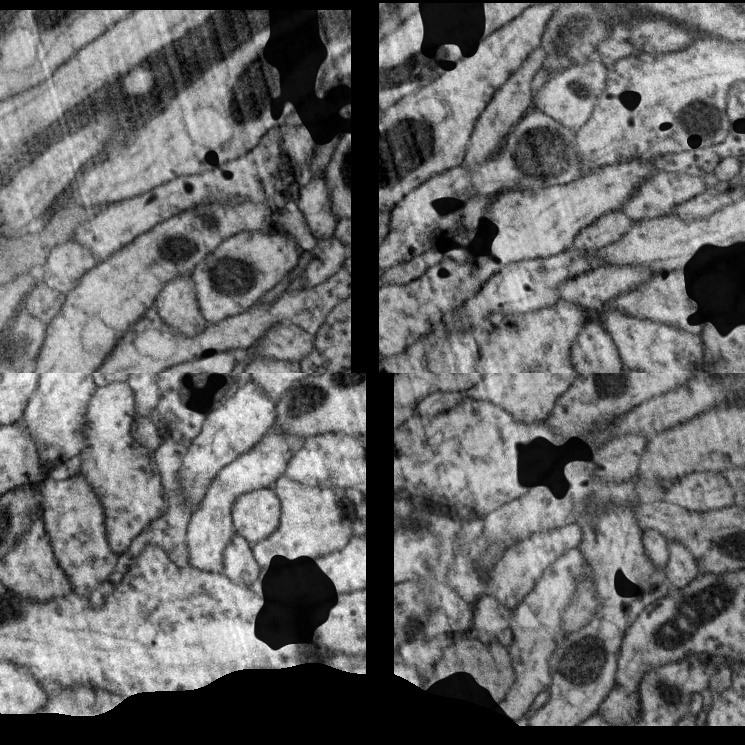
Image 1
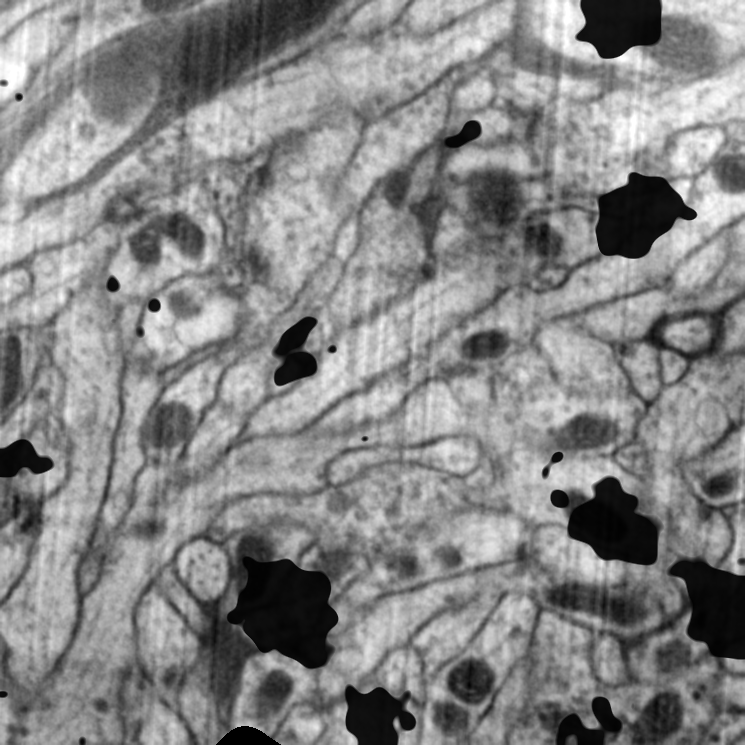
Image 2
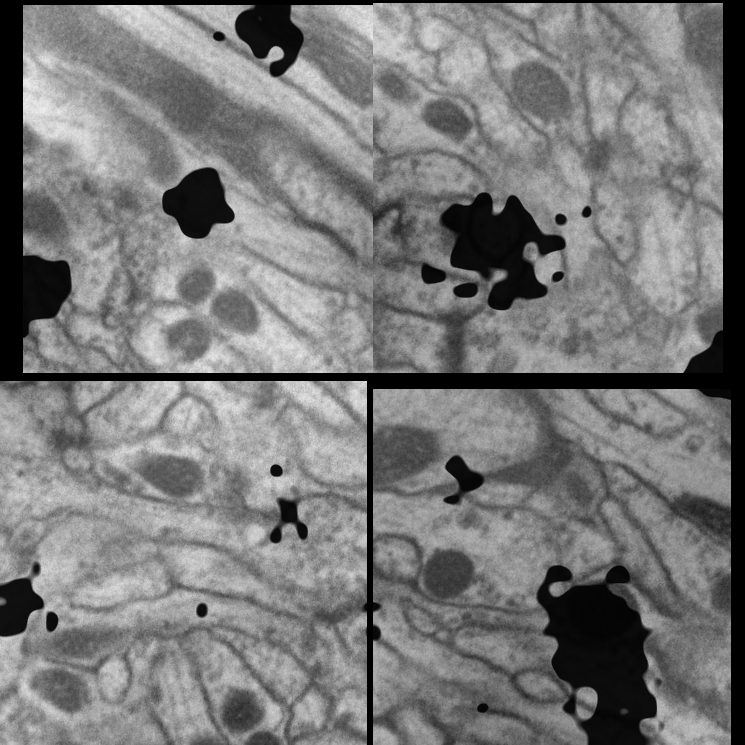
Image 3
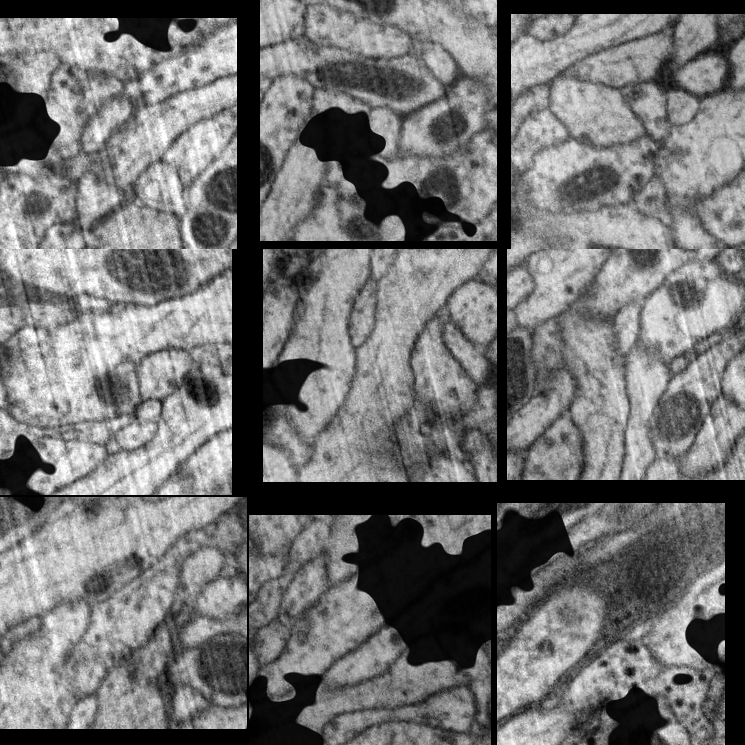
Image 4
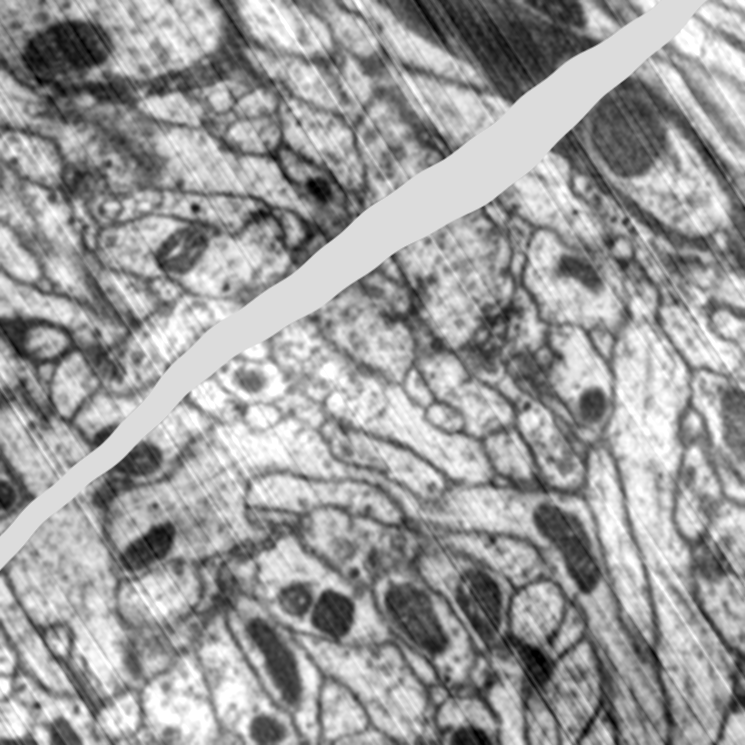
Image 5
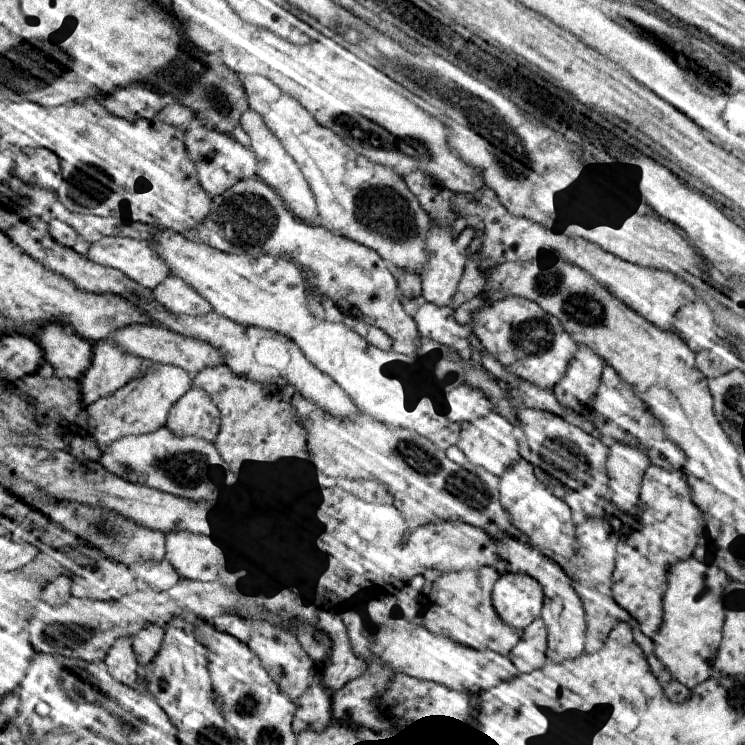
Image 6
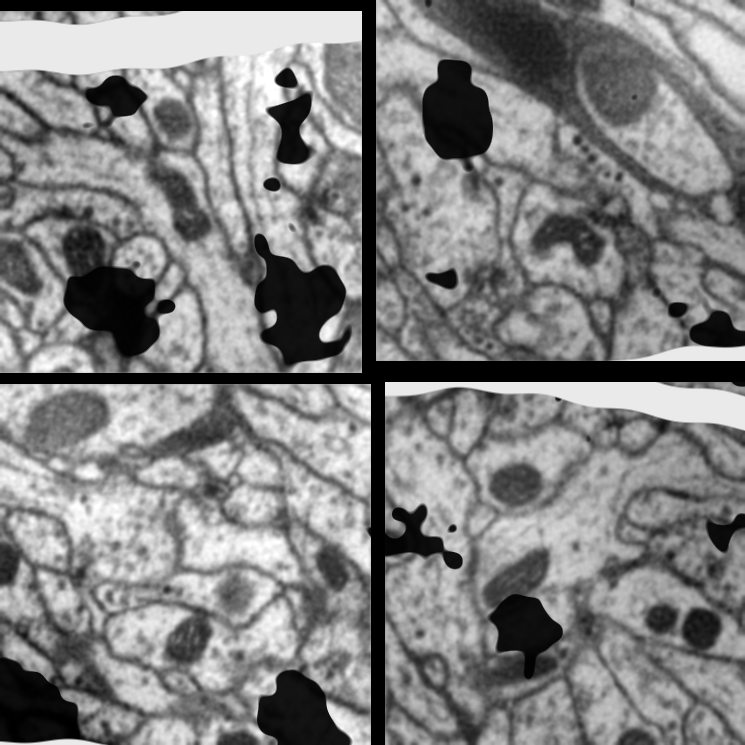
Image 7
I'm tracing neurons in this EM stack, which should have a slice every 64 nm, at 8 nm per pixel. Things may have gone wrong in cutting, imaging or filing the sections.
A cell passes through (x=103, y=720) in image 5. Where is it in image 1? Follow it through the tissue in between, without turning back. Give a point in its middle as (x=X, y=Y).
(x=681, y=570)

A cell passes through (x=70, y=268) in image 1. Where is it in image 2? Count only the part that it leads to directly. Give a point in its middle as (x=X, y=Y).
(x=13, y=284)

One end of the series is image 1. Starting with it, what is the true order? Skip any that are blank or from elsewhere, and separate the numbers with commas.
1, 6, 3, 4, 2, 7, 5

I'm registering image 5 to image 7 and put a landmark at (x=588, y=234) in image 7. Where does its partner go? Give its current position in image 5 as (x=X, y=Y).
(x=595, y=275)

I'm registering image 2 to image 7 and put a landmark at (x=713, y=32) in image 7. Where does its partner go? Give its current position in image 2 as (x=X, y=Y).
(x=25, y=34)

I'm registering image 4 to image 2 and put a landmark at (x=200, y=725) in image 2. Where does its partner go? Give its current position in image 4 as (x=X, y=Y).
(x=483, y=467)

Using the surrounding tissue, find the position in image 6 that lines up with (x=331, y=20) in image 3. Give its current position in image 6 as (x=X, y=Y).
(x=681, y=15)

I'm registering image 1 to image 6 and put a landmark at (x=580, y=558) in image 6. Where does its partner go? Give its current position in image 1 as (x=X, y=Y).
(x=193, y=471)

